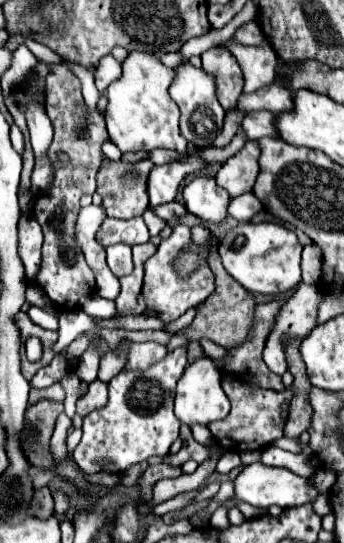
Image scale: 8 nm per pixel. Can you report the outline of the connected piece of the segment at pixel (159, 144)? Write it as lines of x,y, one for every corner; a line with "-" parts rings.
131,52
121,64
123,74
107,88
107,130
111,142
125,152
137,150
175,150
177,154
187,154
187,140
179,132
179,106
169,96
169,86
175,76
173,68
161,64
159,58
145,52

